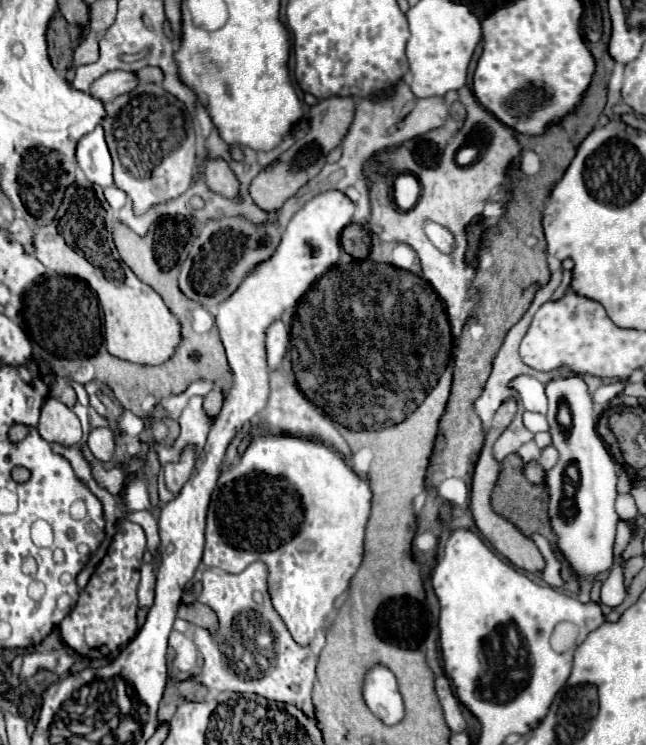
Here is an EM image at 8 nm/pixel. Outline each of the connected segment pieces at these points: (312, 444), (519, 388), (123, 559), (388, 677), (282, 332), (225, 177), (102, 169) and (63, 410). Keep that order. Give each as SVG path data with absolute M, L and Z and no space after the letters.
M257 435L257 437L251 439L247 449L241 453L237 463L229 465L219 475L219 481L217 481L217 487L215 487L215 491L211 495L211 503L209 503L209 511L207 511L203 563L207 567L217 567L217 569L223 569L227 573L235 573L237 567L247 567L253 561L263 561L269 567L269 593L271 593L271 599L273 599L273 605L275 605L277 613L285 621L285 625L291 631L293 639L299 645L309 645L311 639L315 637L317 629L325 627L325 621L333 611L335 599L343 591L347 591L351 577L355 575L355 571L361 565L361 559L363 559L363 533L365 533L365 525L367 525L367 519L369 519L369 511L371 511L369 483L365 479L361 479L357 473L353 473L353 469L337 455L335 449L331 449L331 447L327 447L327 445L319 443L319 441L293 437L293 435Z
M519 375L509 381L509 387L517 391L517 397L521 399L521 403L527 411L535 411L535 413L545 415L547 397L543 393L543 383L539 379L529 377L529 375Z
M121 521L109 553L99 563L85 591L81 591L75 609L61 621L63 641L87 659L109 657L119 653L137 633L137 585L139 567L145 553L145 533L137 523Z
M377 665L367 673L363 697L373 715L377 715L385 725L395 725L395 715L401 716L401 720L405 715L403 699L397 689L397 679L383 665Z
M275 321L267 329L267 361L271 371L281 367L281 361L287 353L287 345L289 345L289 331L281 321Z
M209 161L207 171L205 171L205 179L207 179L207 185L215 193L221 193L225 197L235 197L239 193L237 191L237 187L239 187L237 177L231 173L229 165L223 161Z
M97 125L89 135L81 137L77 141L77 151L75 151L77 163L85 177L91 183L109 187L113 185L113 165L111 165L111 155L103 137L103 127Z
M47 397L41 407L37 431L45 441L55 441L71 447L81 441L81 423L77 415L55 397Z

